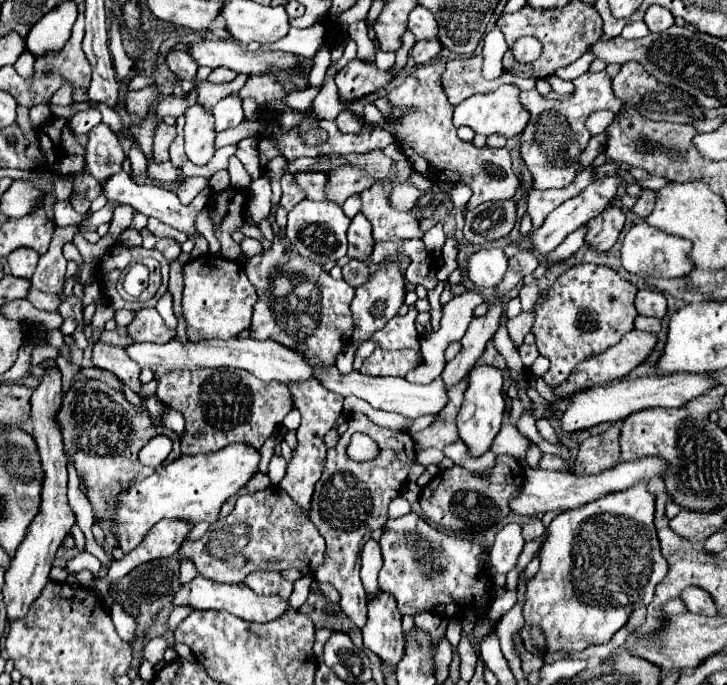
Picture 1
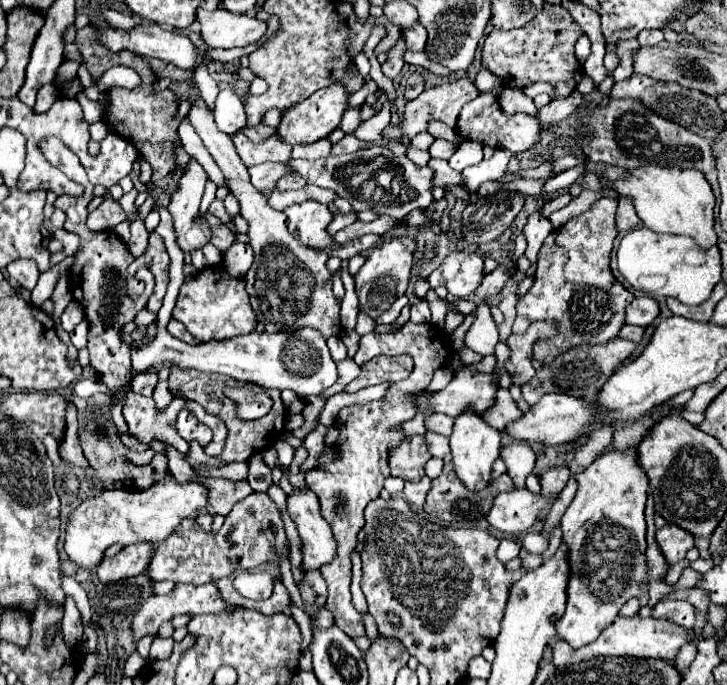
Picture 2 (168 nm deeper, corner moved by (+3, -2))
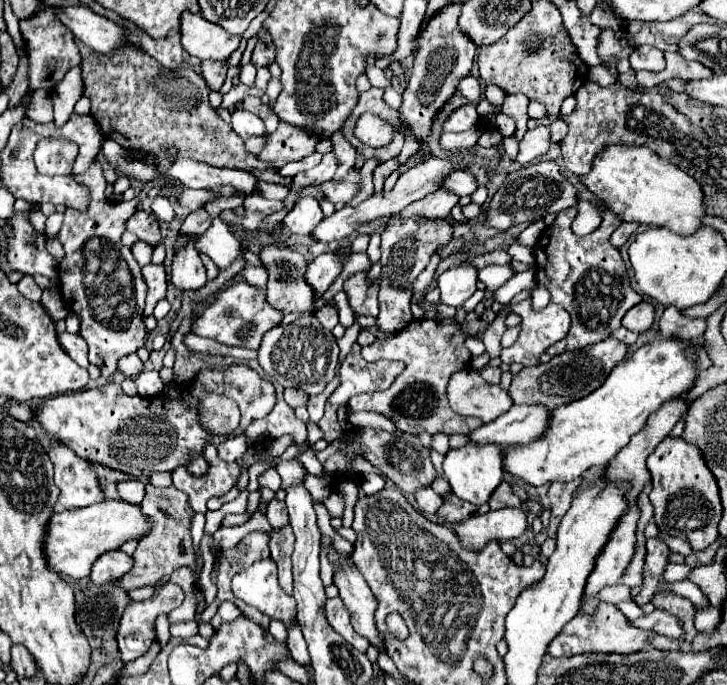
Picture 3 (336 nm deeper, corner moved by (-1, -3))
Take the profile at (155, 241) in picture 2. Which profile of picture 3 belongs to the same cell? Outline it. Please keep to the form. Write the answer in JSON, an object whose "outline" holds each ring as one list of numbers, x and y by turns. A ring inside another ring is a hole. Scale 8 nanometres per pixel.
{"outline":[[147,264,141,268,145,280,147,280,147,304,145,304,145,316,153,314,153,308,159,300,167,294,167,274,163,264]]}

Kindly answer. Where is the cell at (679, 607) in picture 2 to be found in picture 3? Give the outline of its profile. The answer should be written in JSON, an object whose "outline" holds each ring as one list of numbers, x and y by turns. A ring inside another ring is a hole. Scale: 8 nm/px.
{"outline":[[655,610,647,616,641,616,641,618,633,620,633,624,635,626,645,626,645,630,657,630,657,634,665,634,669,638,685,636,681,620,667,610]]}

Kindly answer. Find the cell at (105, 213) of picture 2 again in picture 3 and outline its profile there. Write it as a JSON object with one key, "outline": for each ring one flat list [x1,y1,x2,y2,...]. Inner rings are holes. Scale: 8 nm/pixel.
{"outline":[[136,211,127,222,125,222,125,230,133,232,139,240,145,240,151,246,157,246,161,242,161,234,159,234,159,224,157,218,153,214,149,216,139,216]]}

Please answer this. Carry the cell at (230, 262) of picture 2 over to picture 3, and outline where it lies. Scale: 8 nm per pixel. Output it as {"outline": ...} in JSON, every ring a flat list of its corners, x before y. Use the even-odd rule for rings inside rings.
{"outline":[[245,262,243,264,243,270,241,270,241,278,253,286,259,286,263,288,265,282,267,282,267,274,265,274,265,268,263,266,255,266,251,262]]}

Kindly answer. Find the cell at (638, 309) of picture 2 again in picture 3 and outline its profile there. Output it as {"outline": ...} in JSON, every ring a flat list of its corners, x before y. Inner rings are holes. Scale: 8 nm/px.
{"outline":[[641,302,641,304,633,306,633,308,625,314,623,326,629,328,629,330,633,330,633,332,637,332,637,334,641,334,641,332,645,332,645,330,651,328,653,320,655,320,655,308,653,308,653,304]]}

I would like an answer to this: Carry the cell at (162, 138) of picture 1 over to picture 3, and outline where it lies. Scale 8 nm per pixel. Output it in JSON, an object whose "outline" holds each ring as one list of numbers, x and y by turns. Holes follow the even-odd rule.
{"outline":[[75,38,75,44,79,46,81,54,81,68,83,68,83,84,85,84,85,94,91,98,91,116,99,124,101,132,105,138,115,140,119,146,125,150,135,150,135,152,145,152,157,156,159,170,171,168,171,164,177,158,191,158,205,162,209,166,225,166,225,168,243,168,251,170,257,174,261,182,271,182,271,184,283,184,291,186,293,178,281,176,269,162,259,160,255,154,245,150,245,144,237,134,233,134,233,128,209,106,209,86,205,80,191,68,175,68,169,70,161,66,155,58,151,58,147,52,141,52,139,48,133,50,121,50,121,54,115,54,113,58,101,58,101,54,89,50,79,38],[169,148,175,148,175,158,169,158]]}

